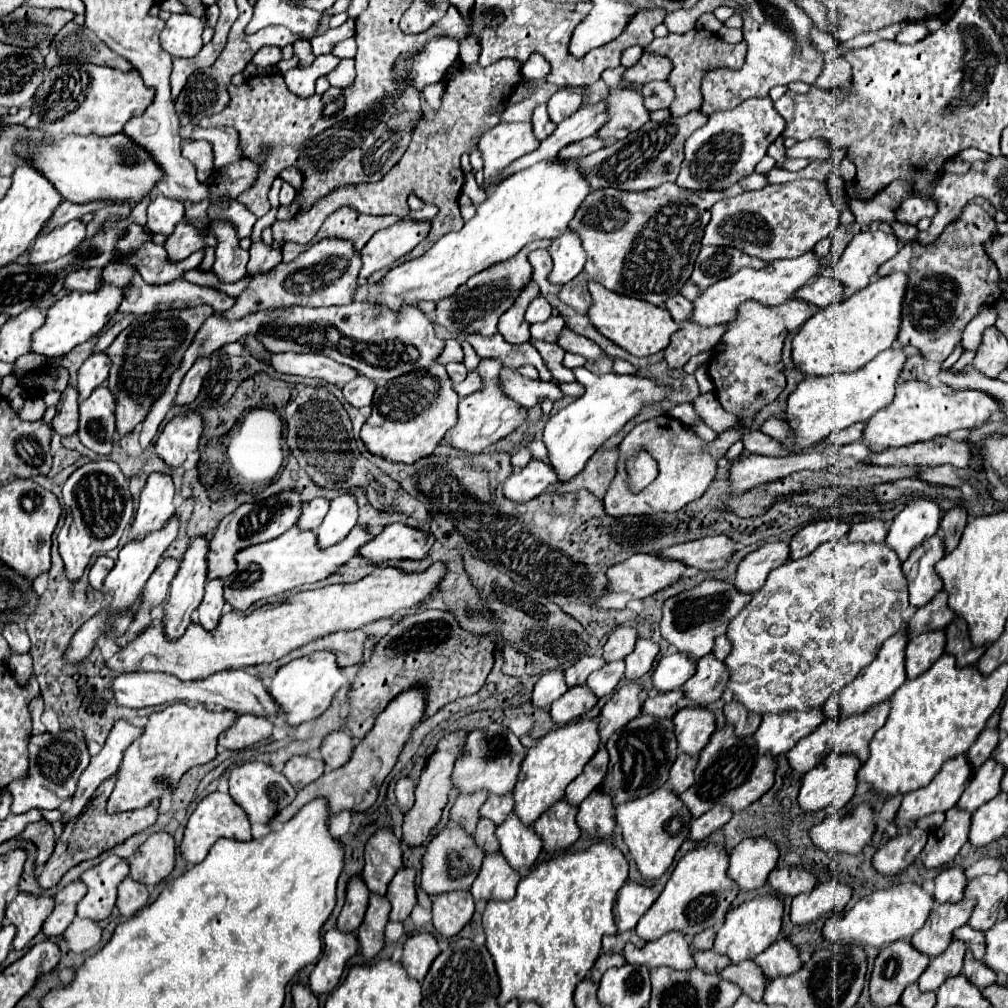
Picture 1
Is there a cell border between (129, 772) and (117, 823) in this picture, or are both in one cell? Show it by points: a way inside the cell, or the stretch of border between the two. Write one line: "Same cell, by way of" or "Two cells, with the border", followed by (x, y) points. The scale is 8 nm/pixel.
Two cells, with the border (117, 773), (114, 789), (107, 799), (108, 814), (129, 813), (129, 811), (137, 811), (137, 809), (145, 808), (152, 802), (157, 802)

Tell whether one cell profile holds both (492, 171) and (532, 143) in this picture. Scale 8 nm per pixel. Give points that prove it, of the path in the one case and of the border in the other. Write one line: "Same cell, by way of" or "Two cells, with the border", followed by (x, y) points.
Same cell, by way of (491, 170)

